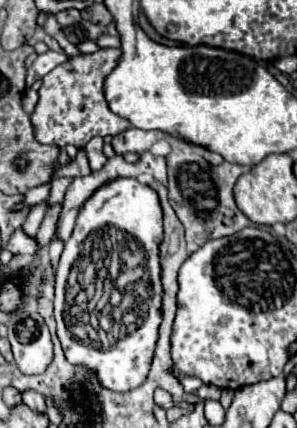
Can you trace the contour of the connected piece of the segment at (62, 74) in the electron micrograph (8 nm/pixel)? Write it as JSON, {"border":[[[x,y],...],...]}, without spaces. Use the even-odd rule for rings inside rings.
{"border":[[[100,49],[92,55],[72,57],[68,63],[52,69],[38,91],[40,101],[32,113],[32,123],[36,129],[36,139],[48,145],[86,145],[94,135],[118,135],[130,127],[130,123],[110,111],[104,97],[104,81],[116,69],[122,57],[120,49]]]}

